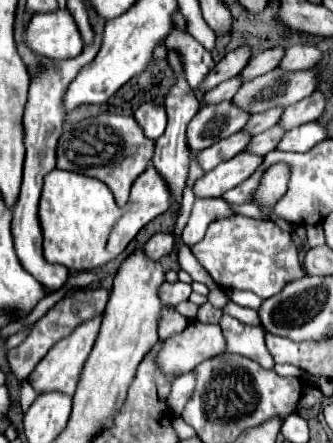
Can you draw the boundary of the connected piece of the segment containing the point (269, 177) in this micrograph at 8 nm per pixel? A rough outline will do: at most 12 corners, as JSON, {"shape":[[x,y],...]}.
{"shape":[[273,164],[263,174],[253,204],[281,230],[295,230],[271,212],[287,192],[287,164]]}

